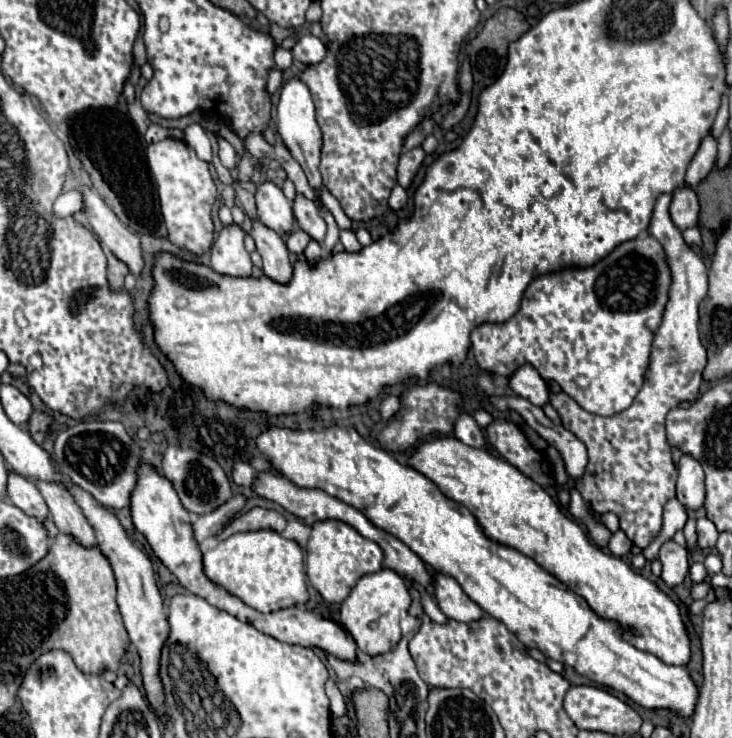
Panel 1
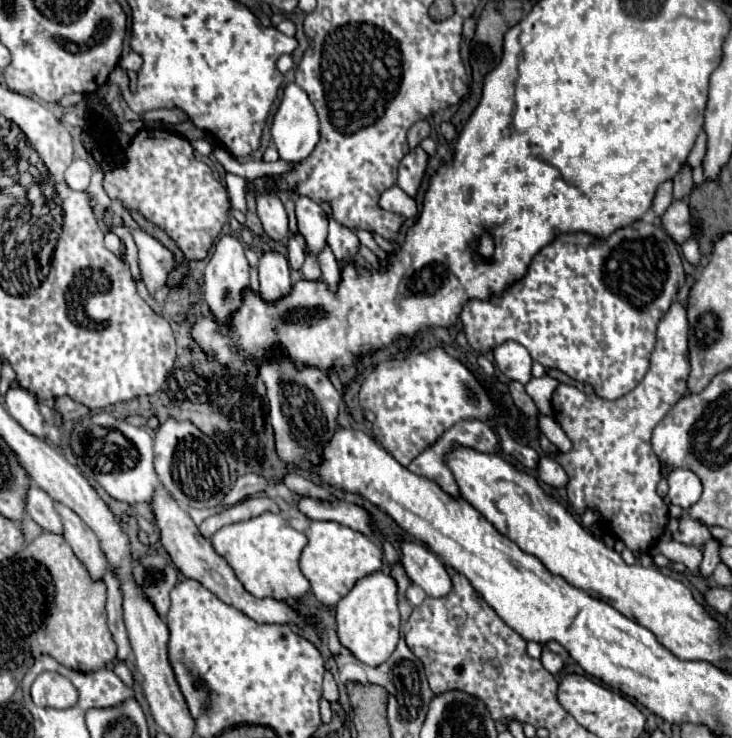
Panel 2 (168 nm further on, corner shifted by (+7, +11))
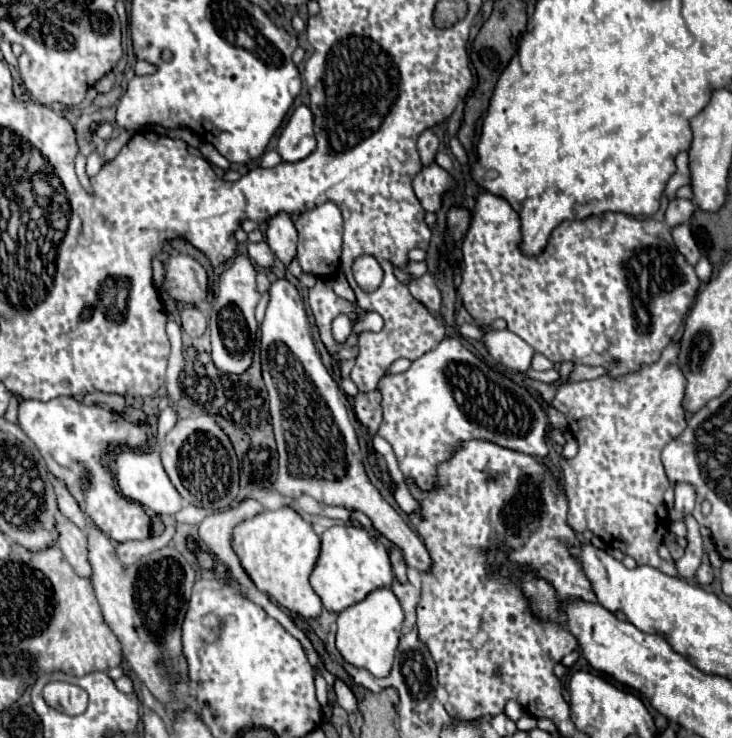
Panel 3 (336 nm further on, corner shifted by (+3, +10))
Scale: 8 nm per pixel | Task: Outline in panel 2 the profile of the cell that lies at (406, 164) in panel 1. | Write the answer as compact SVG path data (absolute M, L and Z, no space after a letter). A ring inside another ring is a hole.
M421 147L411 149L411 151L401 159L397 185L399 185L409 197L415 197L415 193L417 193L417 189L419 189L419 183L421 183L421 179L423 179L425 167L427 167L427 153L425 153Z

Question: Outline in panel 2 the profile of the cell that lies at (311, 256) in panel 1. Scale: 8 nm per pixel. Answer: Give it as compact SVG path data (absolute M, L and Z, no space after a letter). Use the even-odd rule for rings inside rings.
M305 251L305 263L301 267L301 273L305 279L319 279L321 277L321 269L317 263L317 255L311 251Z

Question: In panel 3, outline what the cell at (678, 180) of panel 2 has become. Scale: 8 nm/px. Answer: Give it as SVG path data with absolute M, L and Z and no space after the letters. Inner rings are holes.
M671 200L669 206L667 206L667 212L665 212L665 224L669 228L675 228L679 224L687 224L691 220L691 214L695 212L695 206L691 200Z

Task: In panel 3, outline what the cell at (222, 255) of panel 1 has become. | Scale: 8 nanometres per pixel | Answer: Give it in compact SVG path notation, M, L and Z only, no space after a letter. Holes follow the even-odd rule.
M237 256L233 264L221 274L219 294L211 308L209 334L211 334L211 358L221 374L243 374L253 362L253 352L257 346L259 324L255 320L255 306L261 300L255 282L255 268L247 256Z

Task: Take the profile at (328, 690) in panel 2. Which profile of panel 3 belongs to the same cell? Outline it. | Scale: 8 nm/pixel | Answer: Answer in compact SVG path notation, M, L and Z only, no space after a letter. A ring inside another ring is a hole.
M335 680L335 694L337 694L337 704L343 710L347 710L347 712L355 712L357 710L357 698L355 698L351 688L343 680Z

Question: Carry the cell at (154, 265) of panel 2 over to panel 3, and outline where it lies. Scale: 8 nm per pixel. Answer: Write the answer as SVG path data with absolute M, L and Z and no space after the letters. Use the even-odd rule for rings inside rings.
M175 254L167 264L165 290L177 302L199 306L207 300L207 270L195 258Z

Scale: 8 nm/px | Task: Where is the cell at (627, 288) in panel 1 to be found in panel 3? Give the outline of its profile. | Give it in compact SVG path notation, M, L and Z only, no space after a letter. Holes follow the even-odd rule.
M481 192L477 196L471 226L469 226L469 230L467 230L465 238L463 238L463 246L461 246L461 252L463 252L463 282L459 286L459 296L461 296L467 312L473 316L473 320L477 324L491 324L495 318L507 320L507 328L511 332L519 334L529 346L533 346L535 352L547 356L555 364L559 364L563 360L569 360L569 362L575 362L575 364L609 366L611 376L621 376L621 374L627 374L627 372L635 372L643 364L655 364L659 360L663 348L677 334L677 330L679 330L683 318L687 316L691 304L695 302L695 294L699 292L699 286L701 286L701 282L699 282L699 278L695 274L695 268L689 266L687 260L681 256L681 252L675 248L675 244L671 240L671 230L663 222L657 222L653 218L637 220L637 218L627 216L627 214L605 212L601 216L589 216L585 220L565 220L551 232L547 246L537 256L523 254L519 244L521 244L519 214L515 214L515 210L511 208L511 204L505 198L499 198L499 196L491 194L491 192Z

